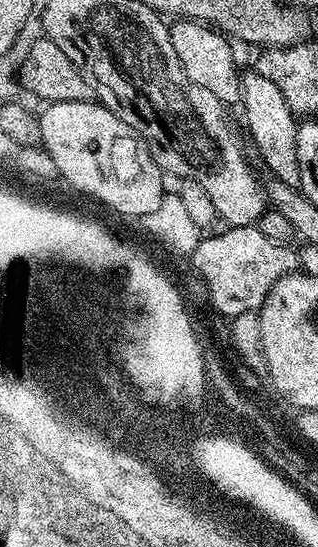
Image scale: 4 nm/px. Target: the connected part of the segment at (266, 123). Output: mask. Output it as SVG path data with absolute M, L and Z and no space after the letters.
M257 71L243 76L242 98L244 105L244 117L250 131L250 135L256 145L256 149L270 171L270 175L292 188L297 188L300 179L300 167L296 158L296 117L284 101L284 95L279 87L270 78L266 78Z

